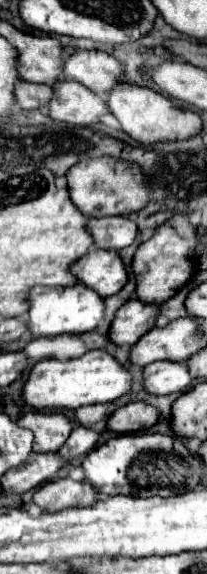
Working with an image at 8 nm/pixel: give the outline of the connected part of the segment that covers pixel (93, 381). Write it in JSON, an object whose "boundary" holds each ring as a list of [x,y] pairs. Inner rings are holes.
{"boundary":[[[104,349],[88,351],[82,357],[76,359],[42,359],[32,367],[32,373],[24,385],[24,399],[28,405],[36,409],[78,409],[82,405],[94,405],[94,403],[110,403],[118,397],[130,393],[134,383],[132,373],[116,361],[114,355],[110,355]]]}

